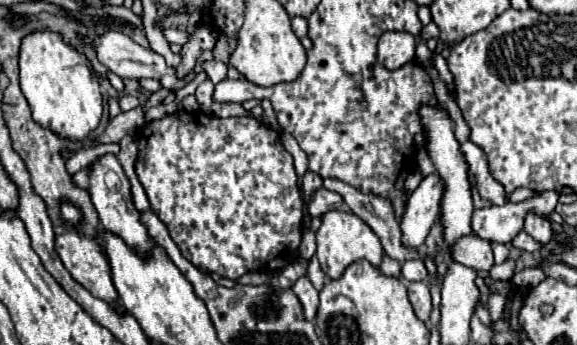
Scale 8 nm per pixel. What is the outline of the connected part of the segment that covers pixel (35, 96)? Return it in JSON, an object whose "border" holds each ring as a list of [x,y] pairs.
{"border":[[[38,30],[22,38],[20,86],[32,108],[32,118],[64,138],[82,140],[100,122],[102,94],[92,64],[82,52],[66,44],[58,32]]]}

